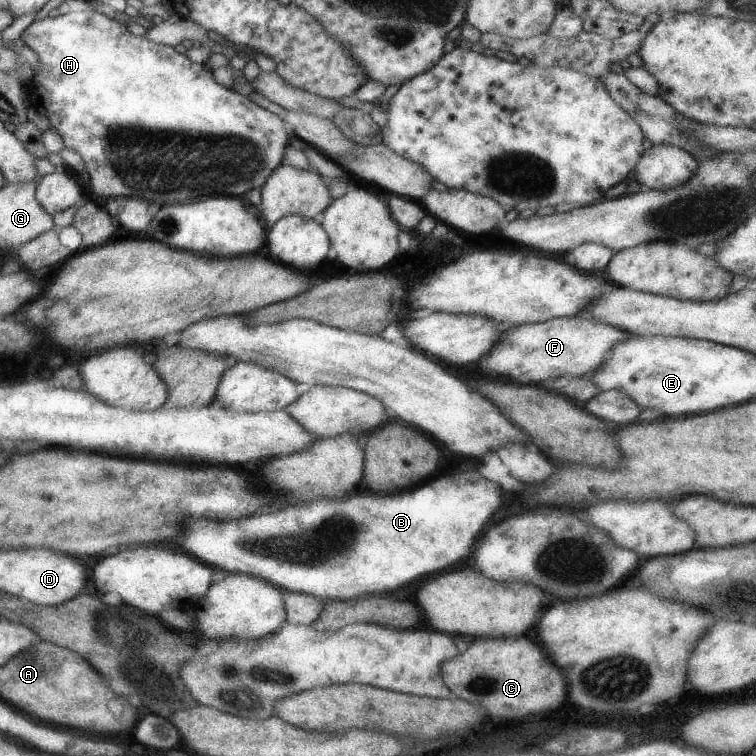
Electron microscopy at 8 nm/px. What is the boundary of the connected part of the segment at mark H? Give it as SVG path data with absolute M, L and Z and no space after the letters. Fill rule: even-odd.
M69 11L54 18L45 17L30 23L21 32L19 39L37 54L37 60L41 66L35 72L35 76L32 76L33 86L27 95L29 106L34 107L34 110L40 114L44 114L49 127L61 136L64 146L75 150L82 158L84 168L88 172L91 190L98 196L100 202L106 198L115 198L115 196L137 196L137 198L145 198L157 204L183 204L185 200L191 200L197 196L209 196L209 194L243 197L253 188L261 188L271 172L283 162L284 149L289 143L290 131L279 116L258 106L249 97L217 84L212 76L212 70L205 64L189 61L185 55L179 54L173 47L153 44L143 36L131 34L126 26L102 13Z

